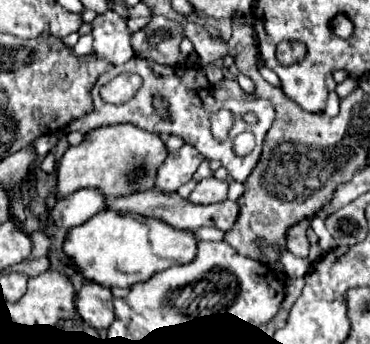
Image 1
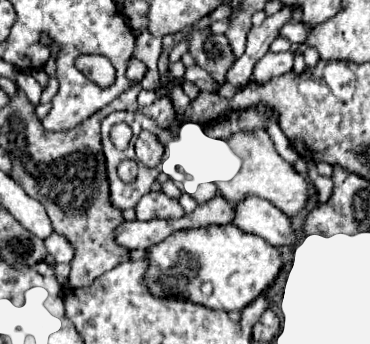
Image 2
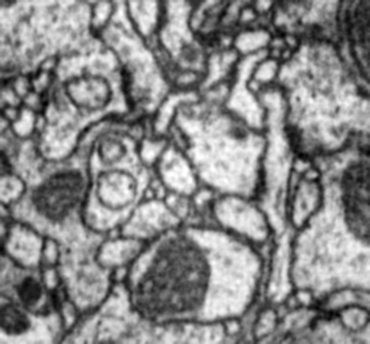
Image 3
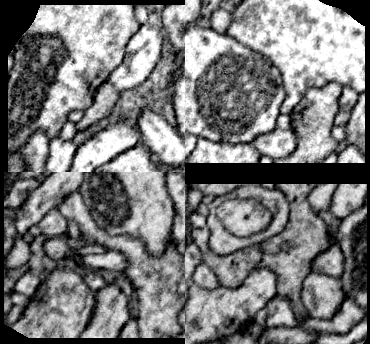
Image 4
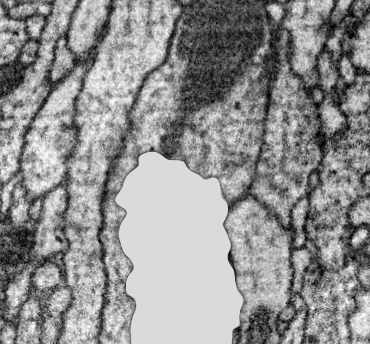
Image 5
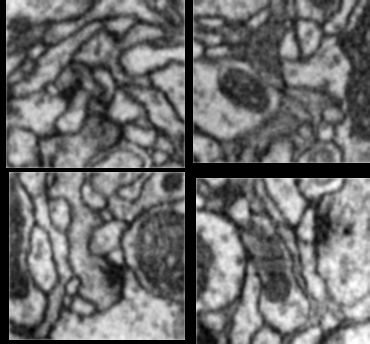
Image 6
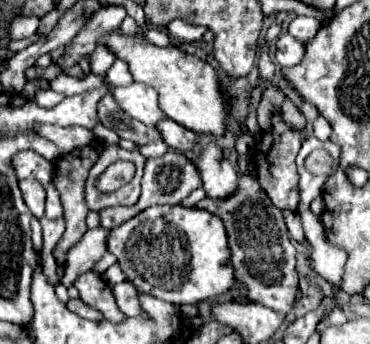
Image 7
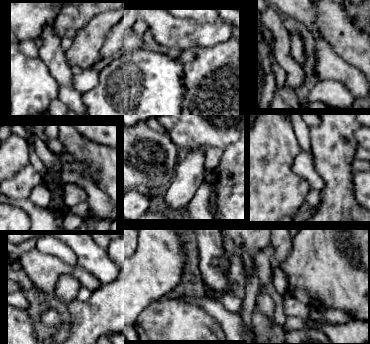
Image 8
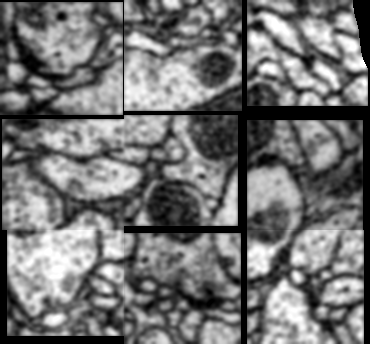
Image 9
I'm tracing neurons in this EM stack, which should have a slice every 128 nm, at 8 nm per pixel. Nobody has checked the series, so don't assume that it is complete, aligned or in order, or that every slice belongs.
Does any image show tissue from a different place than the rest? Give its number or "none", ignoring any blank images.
5

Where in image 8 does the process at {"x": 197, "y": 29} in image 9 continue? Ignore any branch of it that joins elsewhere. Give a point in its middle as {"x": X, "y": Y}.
{"x": 333, "y": 264}

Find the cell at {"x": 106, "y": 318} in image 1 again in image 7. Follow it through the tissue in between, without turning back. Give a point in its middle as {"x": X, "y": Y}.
{"x": 263, "y": 256}

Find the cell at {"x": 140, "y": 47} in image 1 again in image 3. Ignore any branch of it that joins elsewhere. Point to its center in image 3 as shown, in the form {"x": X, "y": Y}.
{"x": 189, "y": 53}

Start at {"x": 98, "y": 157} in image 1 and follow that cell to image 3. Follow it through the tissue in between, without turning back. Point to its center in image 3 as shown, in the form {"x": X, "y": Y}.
{"x": 227, "y": 155}

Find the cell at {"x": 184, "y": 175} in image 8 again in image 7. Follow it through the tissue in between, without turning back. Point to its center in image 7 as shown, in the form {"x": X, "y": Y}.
{"x": 220, "y": 179}

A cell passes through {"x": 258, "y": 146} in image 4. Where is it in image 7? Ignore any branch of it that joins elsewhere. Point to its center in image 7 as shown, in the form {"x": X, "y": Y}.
{"x": 83, "y": 258}

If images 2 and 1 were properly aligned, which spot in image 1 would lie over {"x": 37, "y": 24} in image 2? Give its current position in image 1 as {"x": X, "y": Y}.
{"x": 350, "y": 16}

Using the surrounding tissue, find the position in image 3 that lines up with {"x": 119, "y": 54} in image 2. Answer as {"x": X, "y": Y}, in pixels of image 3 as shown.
{"x": 105, "y": 70}

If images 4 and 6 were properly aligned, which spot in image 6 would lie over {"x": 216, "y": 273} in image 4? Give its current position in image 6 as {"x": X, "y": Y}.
{"x": 116, "y": 107}

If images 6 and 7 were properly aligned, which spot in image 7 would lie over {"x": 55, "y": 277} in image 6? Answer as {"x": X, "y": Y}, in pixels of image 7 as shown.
{"x": 58, "y": 285}

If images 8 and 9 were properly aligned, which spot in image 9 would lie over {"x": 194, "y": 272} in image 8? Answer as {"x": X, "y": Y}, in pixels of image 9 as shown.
{"x": 76, "y": 177}

